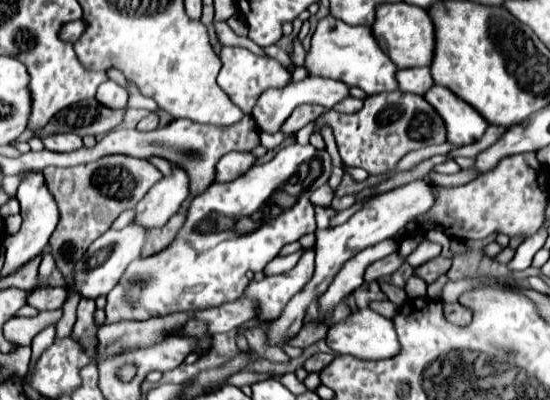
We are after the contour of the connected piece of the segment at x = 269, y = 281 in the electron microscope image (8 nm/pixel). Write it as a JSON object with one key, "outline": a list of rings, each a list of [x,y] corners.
{"outline":[[[304,251],[294,269],[280,275],[266,275],[260,281],[250,281],[242,293],[242,299],[254,299],[258,303],[256,321],[278,319],[286,303],[298,295],[314,275],[314,251]]]}

